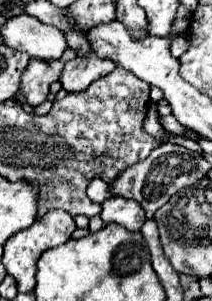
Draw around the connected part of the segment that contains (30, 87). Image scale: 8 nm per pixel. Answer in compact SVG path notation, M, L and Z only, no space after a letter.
M67 49L63 53L63 57L55 59L55 61L37 61L37 59L29 61L27 69L21 75L21 93L25 95L27 105L37 107L47 99L49 85L53 81L57 81L57 77L61 75L65 61L73 59L73 57L75 55L71 53L71 49Z

